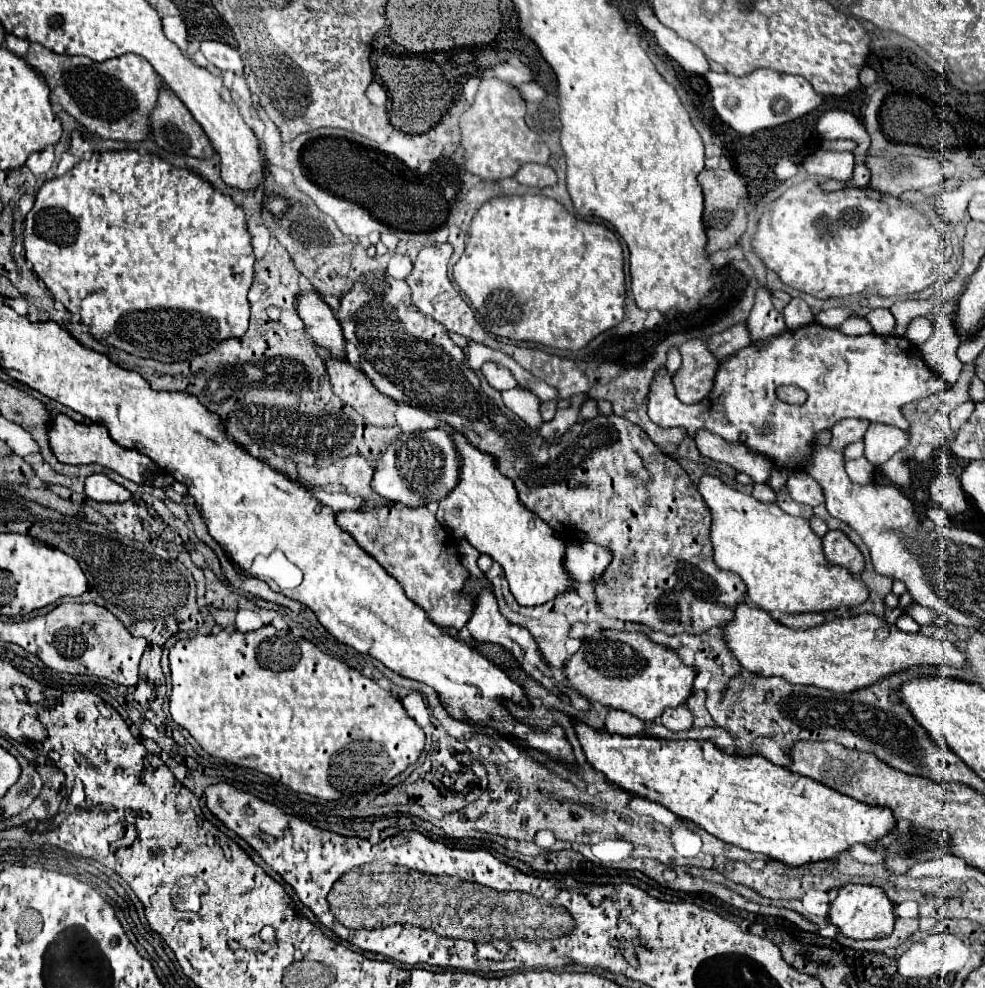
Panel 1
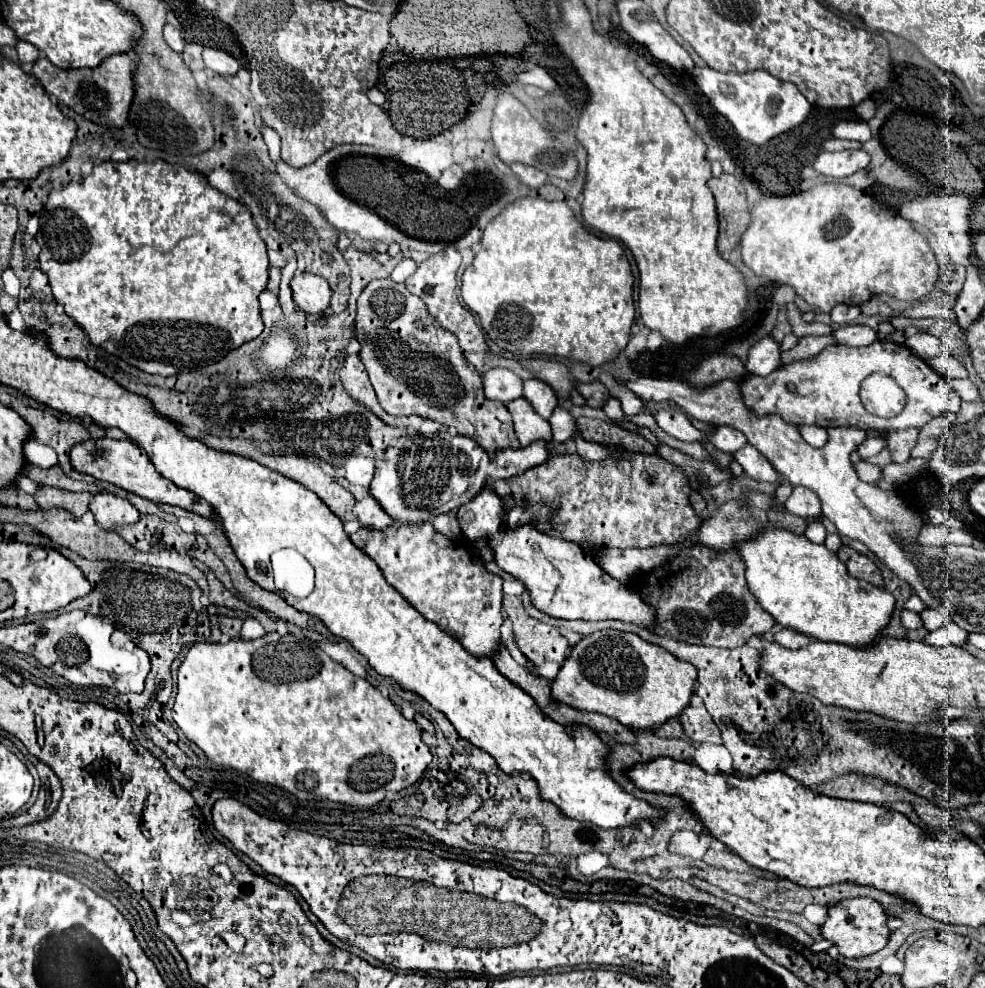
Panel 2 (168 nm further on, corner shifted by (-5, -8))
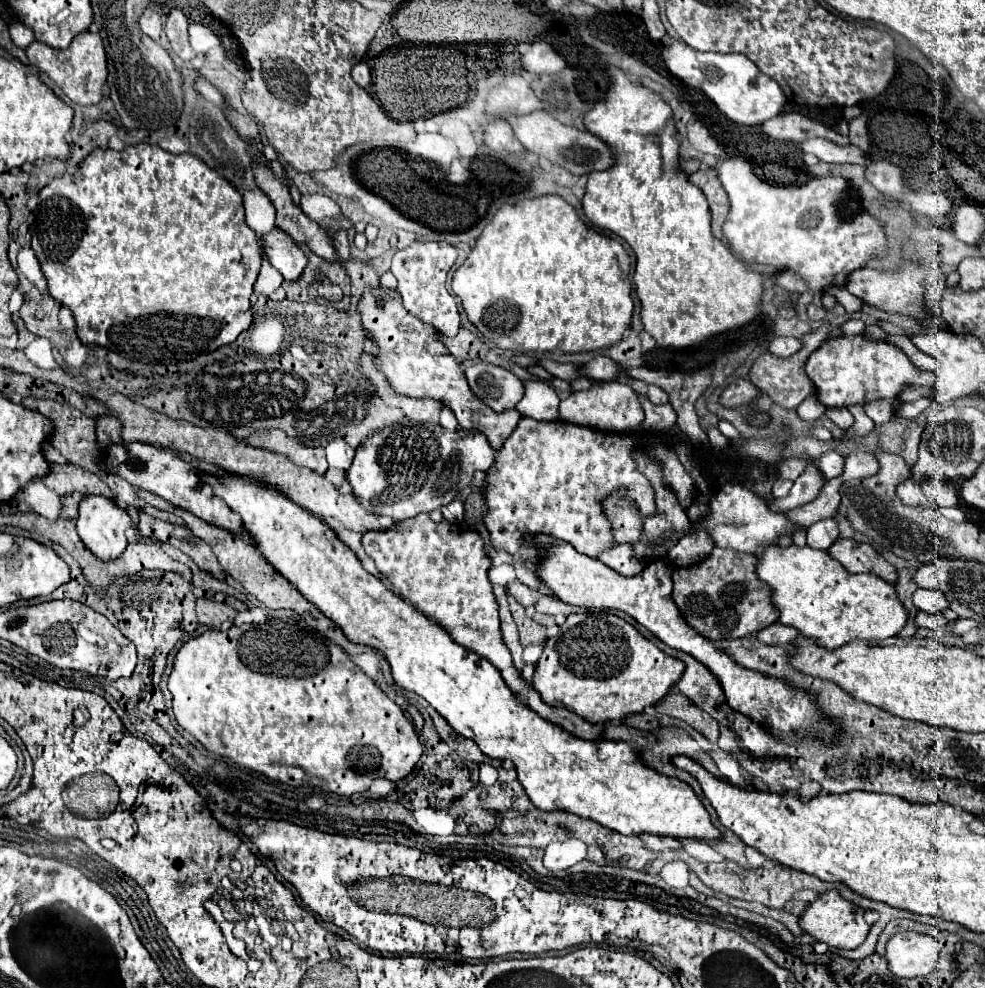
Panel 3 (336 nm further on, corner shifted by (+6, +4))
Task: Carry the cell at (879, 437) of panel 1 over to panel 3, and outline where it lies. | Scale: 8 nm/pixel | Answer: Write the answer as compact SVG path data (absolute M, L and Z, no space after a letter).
M829 450L829 452L825 452L825 454L817 460L817 466L821 468L821 474L823 474L827 480L831 480L831 478L835 478L835 476L839 476L839 474L843 472L845 458L843 458L839 452Z

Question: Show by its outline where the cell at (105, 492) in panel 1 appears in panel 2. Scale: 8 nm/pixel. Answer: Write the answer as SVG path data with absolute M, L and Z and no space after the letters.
M96 494L90 502L90 512L96 518L96 524L102 530L114 530L116 526L128 526L138 522L140 514L138 510L124 498L118 498L114 494Z

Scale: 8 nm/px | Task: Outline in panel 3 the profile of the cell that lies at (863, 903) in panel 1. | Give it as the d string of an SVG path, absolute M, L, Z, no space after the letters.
M829 890L825 894L819 894L819 898L807 906L807 912L801 916L799 924L807 934L811 934L819 942L825 942L833 948L853 950L853 948L861 946L861 942L867 938L869 928L871 928L865 922L863 914L865 914L865 910L861 906L849 902L847 898L843 898L839 890Z

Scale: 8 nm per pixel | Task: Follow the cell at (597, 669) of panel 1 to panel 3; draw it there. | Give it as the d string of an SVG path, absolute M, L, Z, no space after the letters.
M587 612L569 616L567 622L559 628L559 634L547 638L545 650L533 674L533 688L539 692L545 704L571 708L571 712L579 714L591 724L605 724L609 720L621 720L631 714L643 712L647 706L657 704L667 696L669 688L675 686L683 670L685 664L681 660L661 652L623 618L607 612Z

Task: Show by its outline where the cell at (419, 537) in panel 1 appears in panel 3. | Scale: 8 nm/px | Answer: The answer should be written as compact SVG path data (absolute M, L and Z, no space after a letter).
M419 514L399 522L397 528L365 532L361 536L361 548L375 562L379 576L391 584L391 588L403 600L411 602L419 612L443 626L459 646L487 658L501 672L507 686L515 694L525 696L529 708L541 714L541 718L549 718L551 722L565 726L565 730L579 734L585 740L595 740L601 736L603 726L589 724L571 710L545 704L541 696L537 696L537 690L513 666L509 648L501 638L497 602L487 578L491 560L487 558L483 550L483 538L477 532L469 530L465 524L457 524L455 528L445 520L435 524L427 514Z

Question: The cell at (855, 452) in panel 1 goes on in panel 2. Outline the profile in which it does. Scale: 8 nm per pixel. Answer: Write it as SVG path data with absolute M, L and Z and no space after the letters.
M866 438L864 444L858 446L858 454L860 454L862 458L868 458L868 456L878 454L882 448L884 448L884 440L882 440L882 438Z

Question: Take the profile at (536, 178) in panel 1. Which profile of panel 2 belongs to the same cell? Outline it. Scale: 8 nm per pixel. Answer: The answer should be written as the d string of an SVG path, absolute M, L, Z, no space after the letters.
M514 162L510 168L514 170L514 174L518 174L518 178L520 178L524 184L528 184L528 186L532 186L532 188L540 188L540 186L546 182L546 178L548 178L542 170L534 168L534 166L524 166L524 164L520 164L520 162Z

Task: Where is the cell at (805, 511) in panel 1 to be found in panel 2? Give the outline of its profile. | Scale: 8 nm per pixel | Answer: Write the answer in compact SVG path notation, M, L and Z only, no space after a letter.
M812 522L812 524L806 528L804 536L806 536L810 542L814 542L814 544L822 544L824 538L826 538L826 528L824 528L820 522Z

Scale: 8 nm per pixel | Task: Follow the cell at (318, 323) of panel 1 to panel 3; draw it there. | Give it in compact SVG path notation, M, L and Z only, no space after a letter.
M281 230L269 232L265 240L267 244L271 244L267 252L271 266L277 268L287 282L297 282L307 264L307 256L303 254L303 250L297 244L293 244L289 234Z

